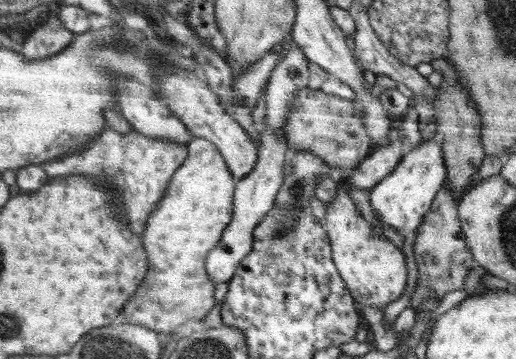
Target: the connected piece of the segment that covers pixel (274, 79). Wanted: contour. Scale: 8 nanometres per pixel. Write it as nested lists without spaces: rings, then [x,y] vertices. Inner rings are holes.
[[[291,33],[286,35],[286,40],[282,42],[278,54],[281,56],[279,63],[271,72],[270,82],[266,87],[267,109],[263,120],[264,128],[258,132],[260,144],[256,164],[247,176],[238,181],[234,216],[223,230],[220,242],[205,258],[205,273],[215,286],[234,277],[238,265],[241,264],[244,257],[252,252],[254,229],[269,214],[269,210],[273,208],[276,202],[278,189],[285,184],[282,167],[290,154],[288,152],[289,135],[286,133],[286,126],[288,126],[289,114],[292,112],[293,98],[297,97],[302,89],[308,87],[310,73],[308,72],[309,59],[300,45],[294,41]]]

